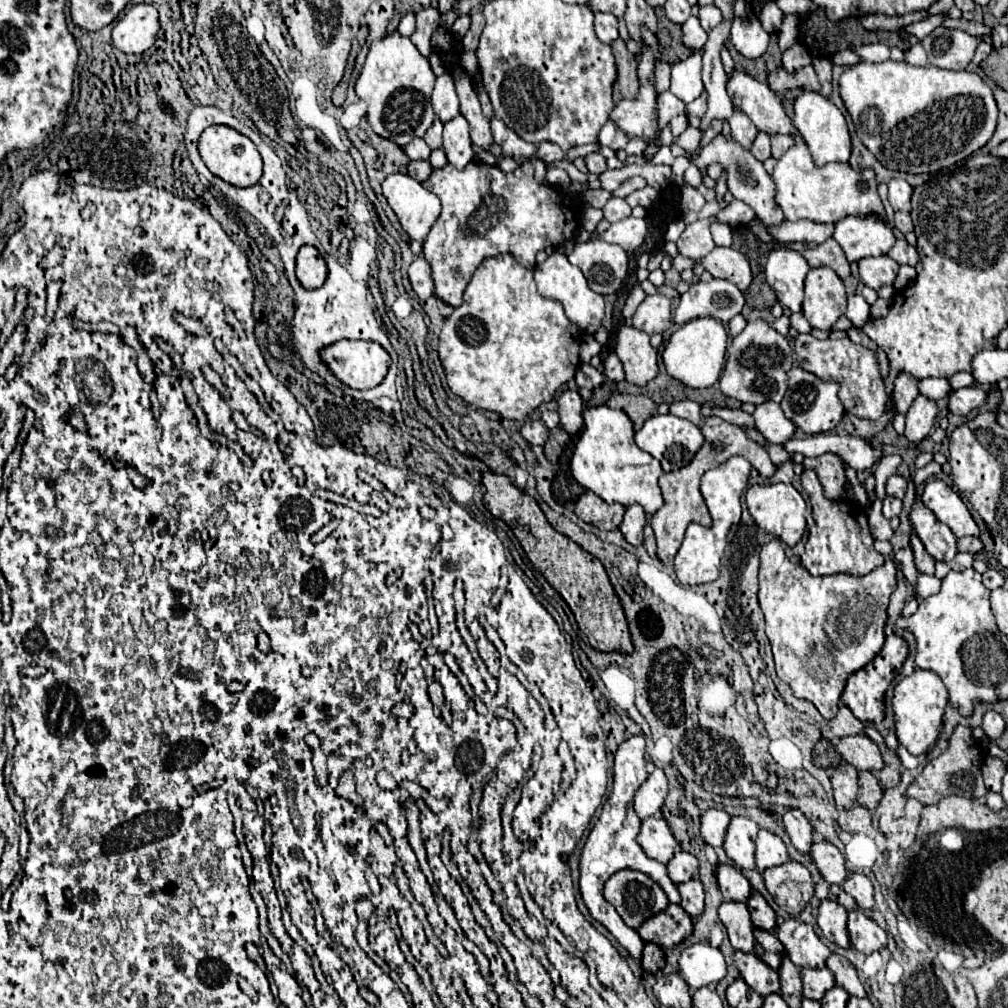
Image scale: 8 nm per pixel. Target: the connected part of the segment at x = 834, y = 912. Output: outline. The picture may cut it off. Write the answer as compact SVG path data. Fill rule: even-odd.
M824 900L820 904L820 908L818 908L818 926L820 926L824 938L828 938L830 942L834 942L842 948L850 948L846 920L848 920L848 912L838 902Z

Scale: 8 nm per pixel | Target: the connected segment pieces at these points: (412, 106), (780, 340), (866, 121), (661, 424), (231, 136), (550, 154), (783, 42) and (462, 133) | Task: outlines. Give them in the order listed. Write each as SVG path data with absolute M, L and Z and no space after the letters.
M396 30L382 40L370 44L366 64L356 82L358 98L368 102L368 122L372 130L404 148L412 138L422 138L434 122L434 110L430 104L430 94L434 88L434 72L410 38L400 36Z
M758 318L754 322L748 322L746 328L732 340L732 348L726 360L726 366L720 374L720 390L736 398L740 402L780 402L786 388L788 388L788 376L786 372L792 368L792 348L786 340L786 336L778 334L766 320Z
M886 60L880 64L858 62L846 68L840 76L840 98L856 126L860 142L874 154L874 158L898 172L926 174L942 168L950 168L956 162L966 160L970 154L980 150L996 130L998 108L992 98L992 90L984 80L968 70L952 72L936 66L912 66L906 62Z
M656 414L656 416L648 418L644 422L642 430L638 430L634 438L636 438L636 444L644 452L648 452L648 454L652 454L654 458L660 460L664 472L678 470L678 468L686 466L694 458L694 454L700 450L700 446L704 444L704 436L702 436L702 432L700 432L700 428L696 424L692 424L692 422L684 420L684 418L672 416L672 414L666 414L666 416Z
M208 126L200 136L198 150L200 150L204 164L208 166L208 170L214 176L222 178L224 182L228 182L236 188L248 188L252 184L256 184L262 176L262 158L260 158L260 152L256 150L256 146L252 144L252 140L228 126Z
M538 144L538 154L536 156L542 158L548 164L548 162L564 160L566 158L566 152L558 144Z
M788 14L784 20L782 20L782 26L780 26L780 32L778 32L778 44L780 44L780 50L788 50L790 46L796 44L796 36L798 36L798 16L792 16Z
M456 116L444 124L444 152L448 156L448 162L458 170L464 170L466 164L476 158L464 116Z

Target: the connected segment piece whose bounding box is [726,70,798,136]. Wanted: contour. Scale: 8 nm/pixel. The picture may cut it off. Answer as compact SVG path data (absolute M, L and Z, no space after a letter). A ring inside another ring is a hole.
M734 70L726 82L728 96L736 108L740 108L758 130L762 132L782 132L796 136L792 120L786 116L780 98L768 88L768 84L758 82L746 72Z

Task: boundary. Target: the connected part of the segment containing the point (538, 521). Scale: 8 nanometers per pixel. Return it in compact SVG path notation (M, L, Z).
M484 472L482 482L486 488L486 494L484 494L486 508L512 528L514 536L518 538L520 546L524 548L534 568L540 570L542 576L552 584L552 588L566 600L566 604L576 616L580 632L584 634L584 642L600 652L632 654L634 646L630 640L628 620L624 616L622 604L608 580L608 574L602 562L594 558L592 554L588 554L582 546L572 542L568 536L556 532L548 524L538 502L532 496L520 492L508 476Z

